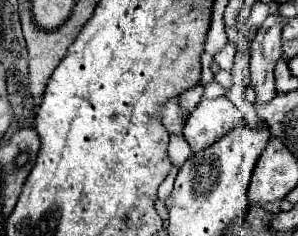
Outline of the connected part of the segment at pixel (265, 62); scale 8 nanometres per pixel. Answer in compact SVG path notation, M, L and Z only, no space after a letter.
M268 16L252 42L250 76L256 90L256 104L266 104L274 98L274 66L282 56L282 26L278 16Z

